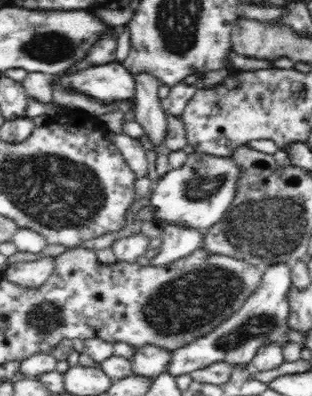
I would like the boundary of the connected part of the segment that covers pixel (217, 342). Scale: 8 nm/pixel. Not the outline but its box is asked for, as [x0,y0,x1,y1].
[162,263,292,377]

